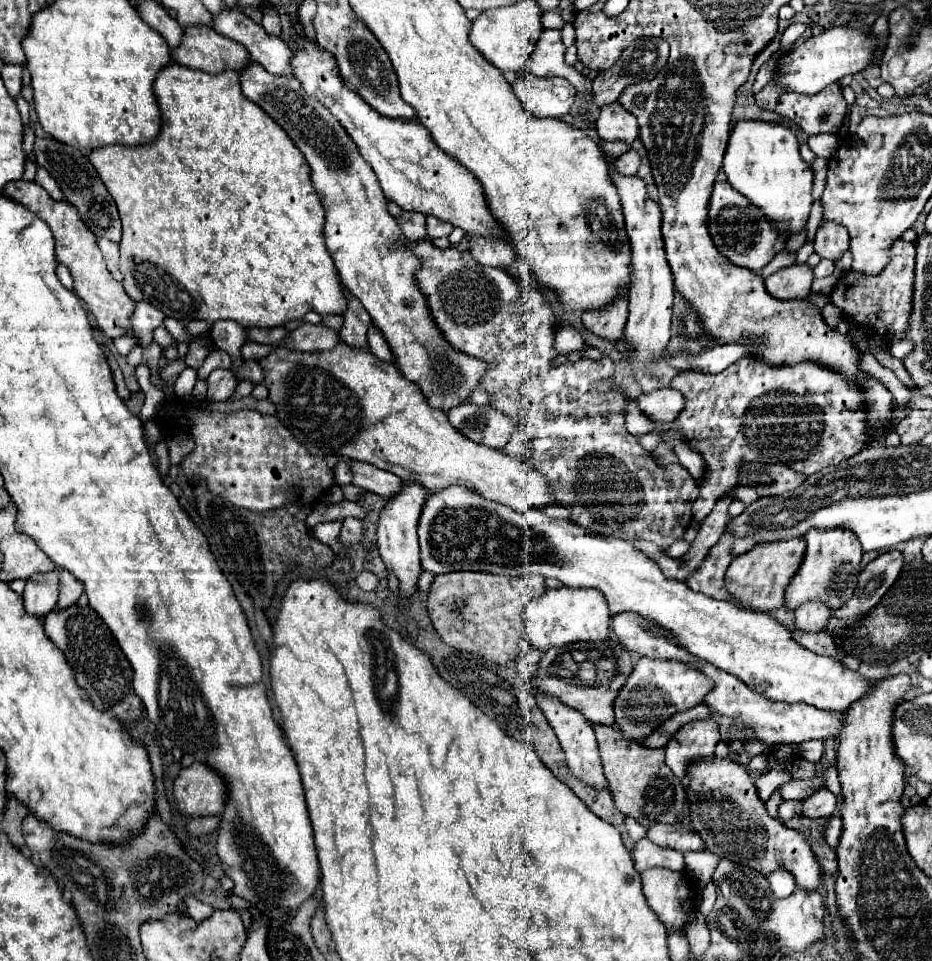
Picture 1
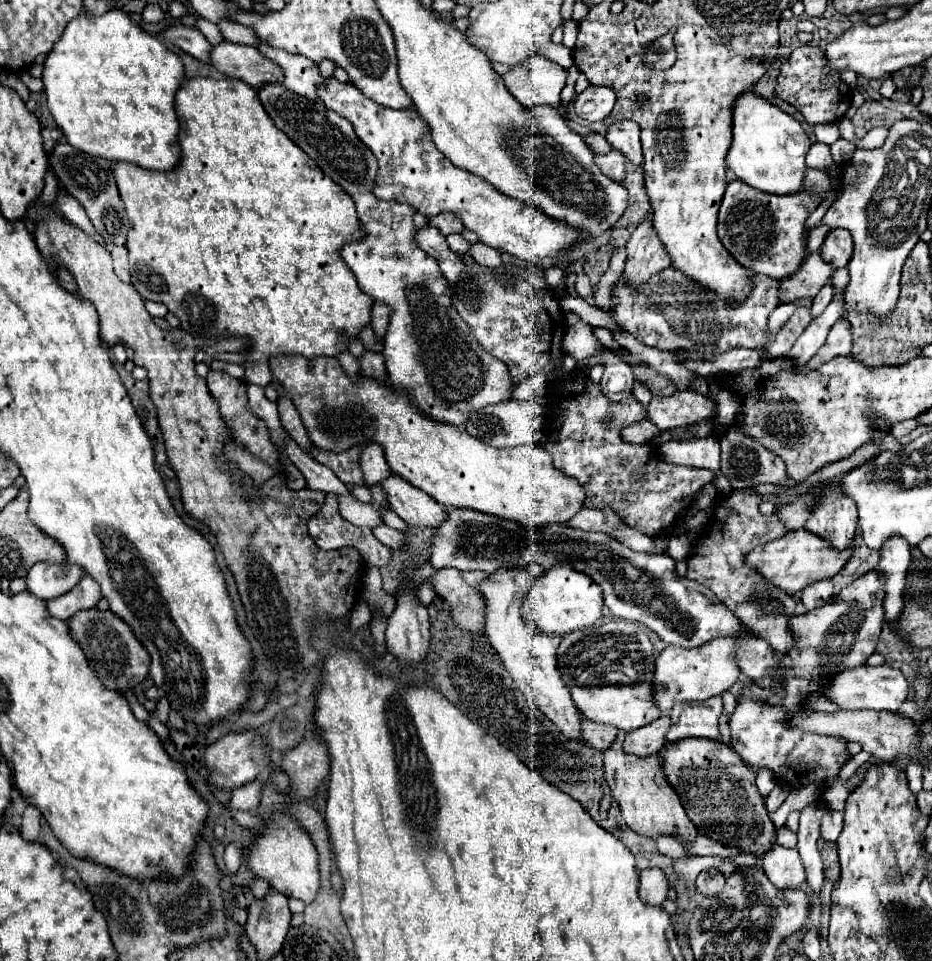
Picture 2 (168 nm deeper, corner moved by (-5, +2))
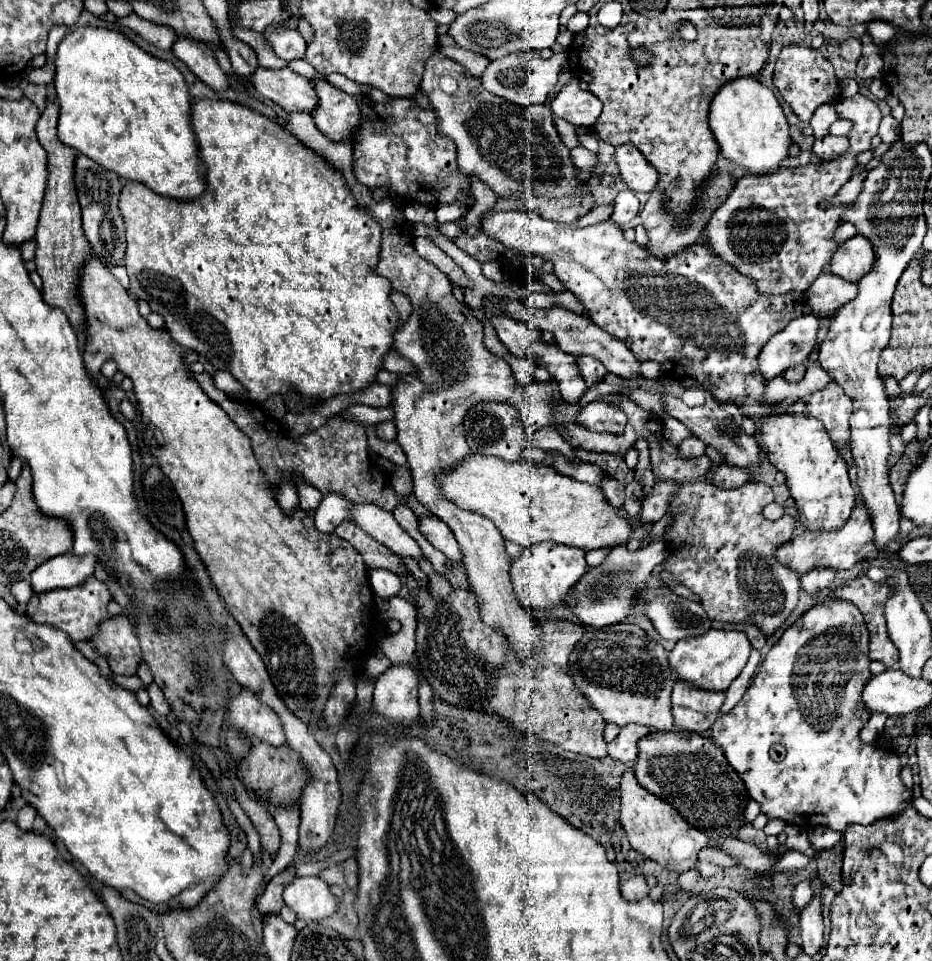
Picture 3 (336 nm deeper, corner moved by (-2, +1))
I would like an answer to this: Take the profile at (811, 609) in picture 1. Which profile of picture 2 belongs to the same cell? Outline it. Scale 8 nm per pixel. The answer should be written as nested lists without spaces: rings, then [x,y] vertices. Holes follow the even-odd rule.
[[[821,580],[821,582],[809,584],[807,588],[801,590],[801,602],[805,604],[807,610],[827,604],[827,600],[831,600],[831,598],[833,598],[833,582],[831,580]]]

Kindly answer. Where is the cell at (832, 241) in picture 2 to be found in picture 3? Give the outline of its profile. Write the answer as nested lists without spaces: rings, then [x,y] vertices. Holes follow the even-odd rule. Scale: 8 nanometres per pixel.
[[[854,235],[848,241],[840,243],[836,253],[830,259],[830,271],[846,281],[854,281],[860,273],[868,273],[872,267],[872,245],[866,237]]]

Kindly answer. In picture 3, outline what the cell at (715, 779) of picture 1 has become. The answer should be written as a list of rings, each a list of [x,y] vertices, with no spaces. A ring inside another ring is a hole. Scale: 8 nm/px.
[[[654,731],[650,737],[640,741],[640,757],[634,765],[636,779],[642,787],[650,789],[650,793],[658,795],[660,799],[668,801],[686,821],[696,825],[700,831],[708,831],[710,835],[734,835],[740,827],[746,825],[746,805],[748,805],[748,791],[744,781],[738,773],[728,765],[722,749],[712,743],[712,739],[702,737],[698,733],[660,733]]]

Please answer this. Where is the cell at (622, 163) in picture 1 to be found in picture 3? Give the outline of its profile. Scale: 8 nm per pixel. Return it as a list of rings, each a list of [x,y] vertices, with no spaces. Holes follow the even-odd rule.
[[[576,147],[570,151],[572,153],[572,163],[578,165],[582,171],[590,171],[590,173],[598,173],[600,171],[600,159],[596,153],[584,149],[584,147]]]

